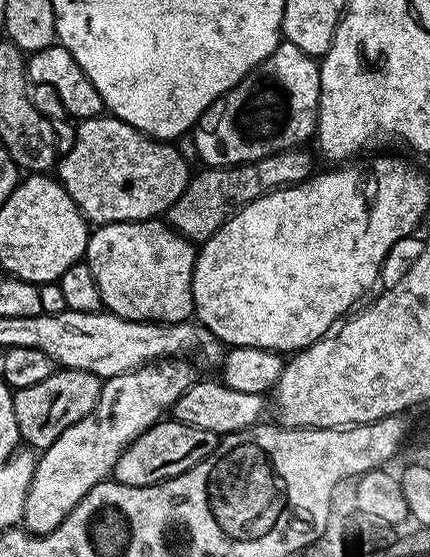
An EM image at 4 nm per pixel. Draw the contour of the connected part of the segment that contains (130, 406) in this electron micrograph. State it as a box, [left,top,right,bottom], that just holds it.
[22,360,194,534]

